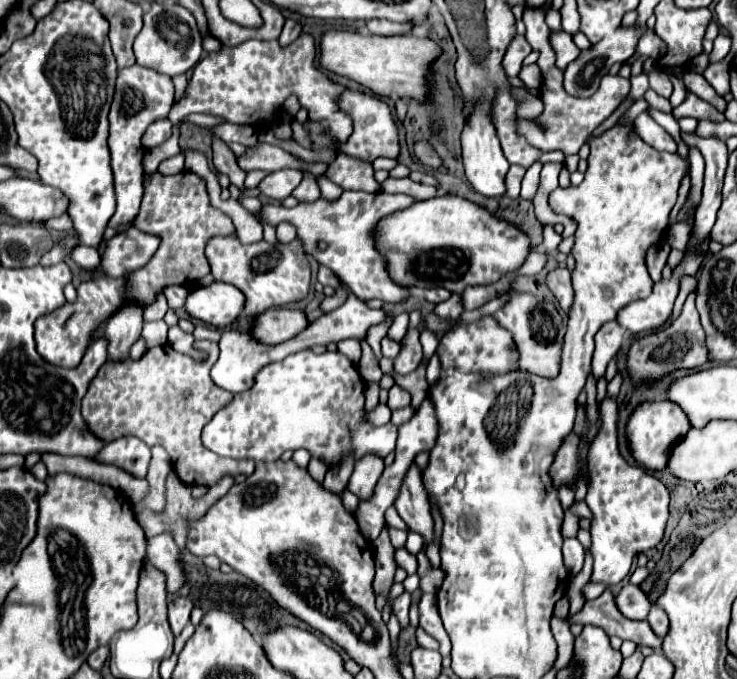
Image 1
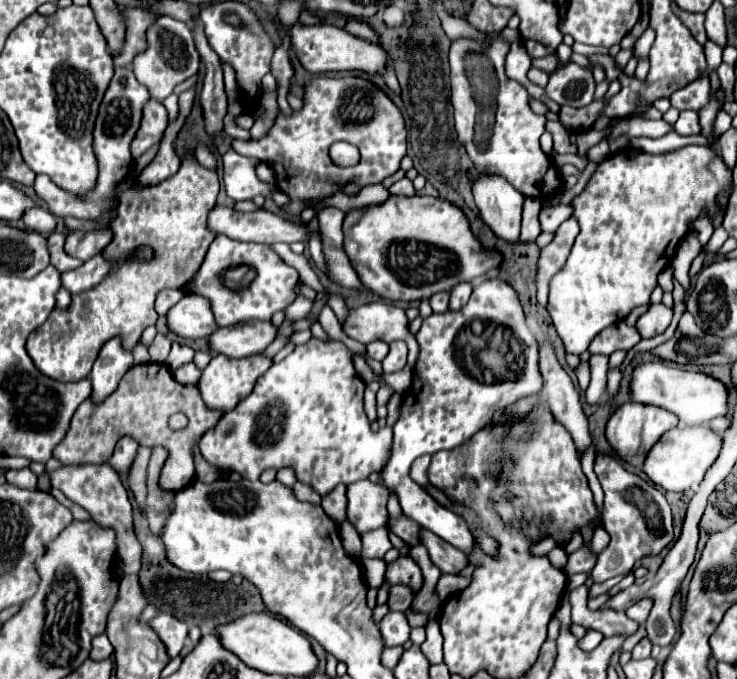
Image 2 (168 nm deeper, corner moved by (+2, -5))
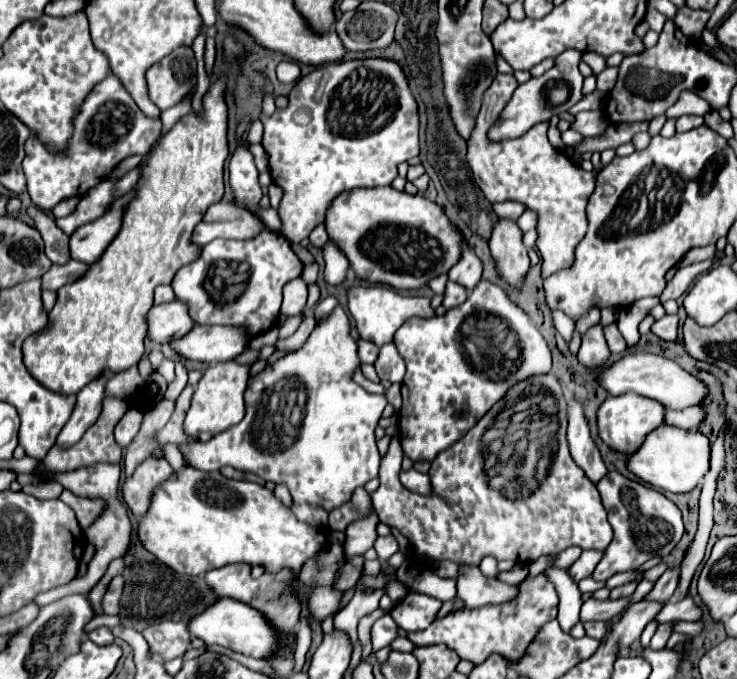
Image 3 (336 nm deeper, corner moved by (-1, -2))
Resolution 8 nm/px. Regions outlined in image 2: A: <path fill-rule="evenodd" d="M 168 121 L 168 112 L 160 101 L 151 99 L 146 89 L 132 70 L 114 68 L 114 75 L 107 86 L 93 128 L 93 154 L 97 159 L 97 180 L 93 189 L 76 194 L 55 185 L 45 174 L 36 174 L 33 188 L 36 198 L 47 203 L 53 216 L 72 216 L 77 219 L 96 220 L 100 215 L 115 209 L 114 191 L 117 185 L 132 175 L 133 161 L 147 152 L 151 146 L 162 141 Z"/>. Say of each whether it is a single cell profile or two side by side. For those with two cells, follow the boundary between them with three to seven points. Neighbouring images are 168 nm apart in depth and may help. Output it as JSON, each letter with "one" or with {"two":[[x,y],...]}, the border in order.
{"A":{"two":[[151,99],[141,106],[139,125],[129,145],[130,155],[133,160]]}}

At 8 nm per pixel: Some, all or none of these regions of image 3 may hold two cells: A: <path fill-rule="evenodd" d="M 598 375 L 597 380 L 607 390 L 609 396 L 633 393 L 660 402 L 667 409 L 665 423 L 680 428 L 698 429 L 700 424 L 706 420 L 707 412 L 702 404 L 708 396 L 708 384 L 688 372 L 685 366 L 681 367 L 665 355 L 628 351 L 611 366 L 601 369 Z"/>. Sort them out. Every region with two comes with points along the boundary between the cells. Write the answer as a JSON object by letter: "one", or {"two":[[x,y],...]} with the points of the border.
{"A":{"two":[[701,406],[693,404],[683,408],[667,410]]}}

